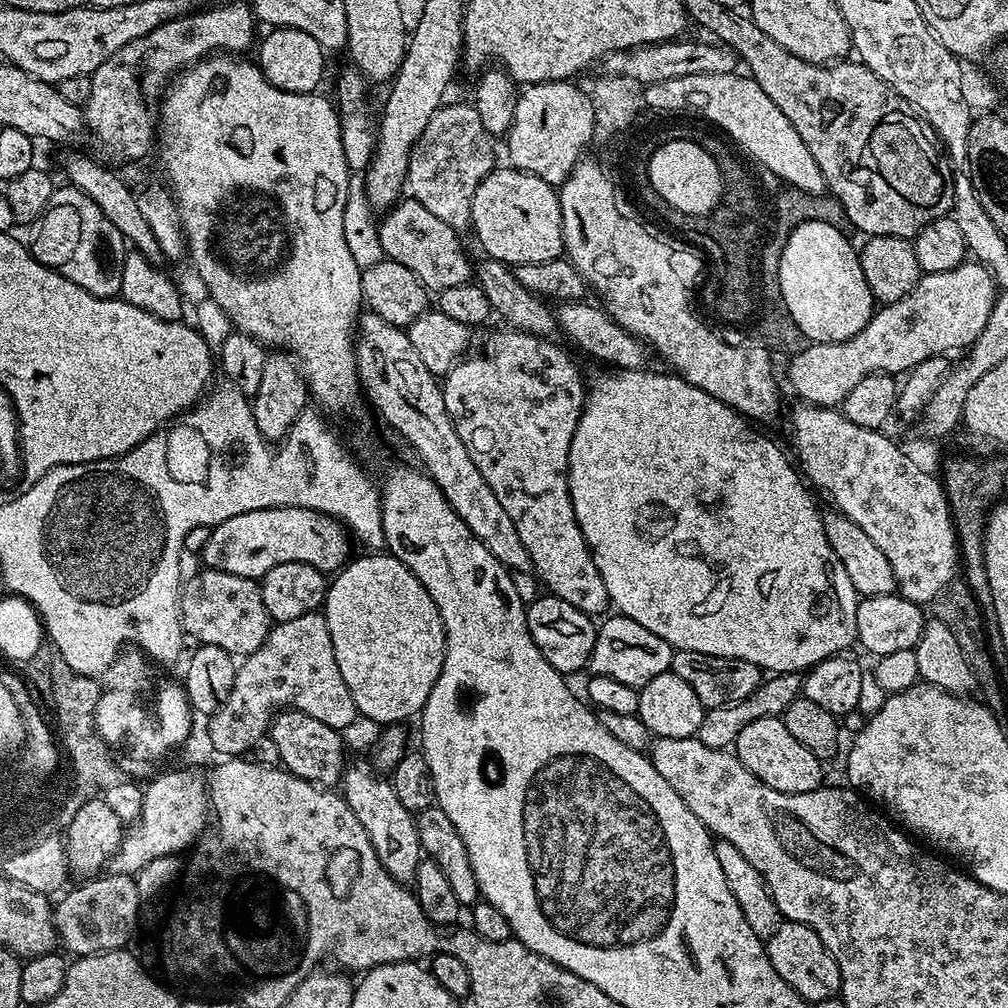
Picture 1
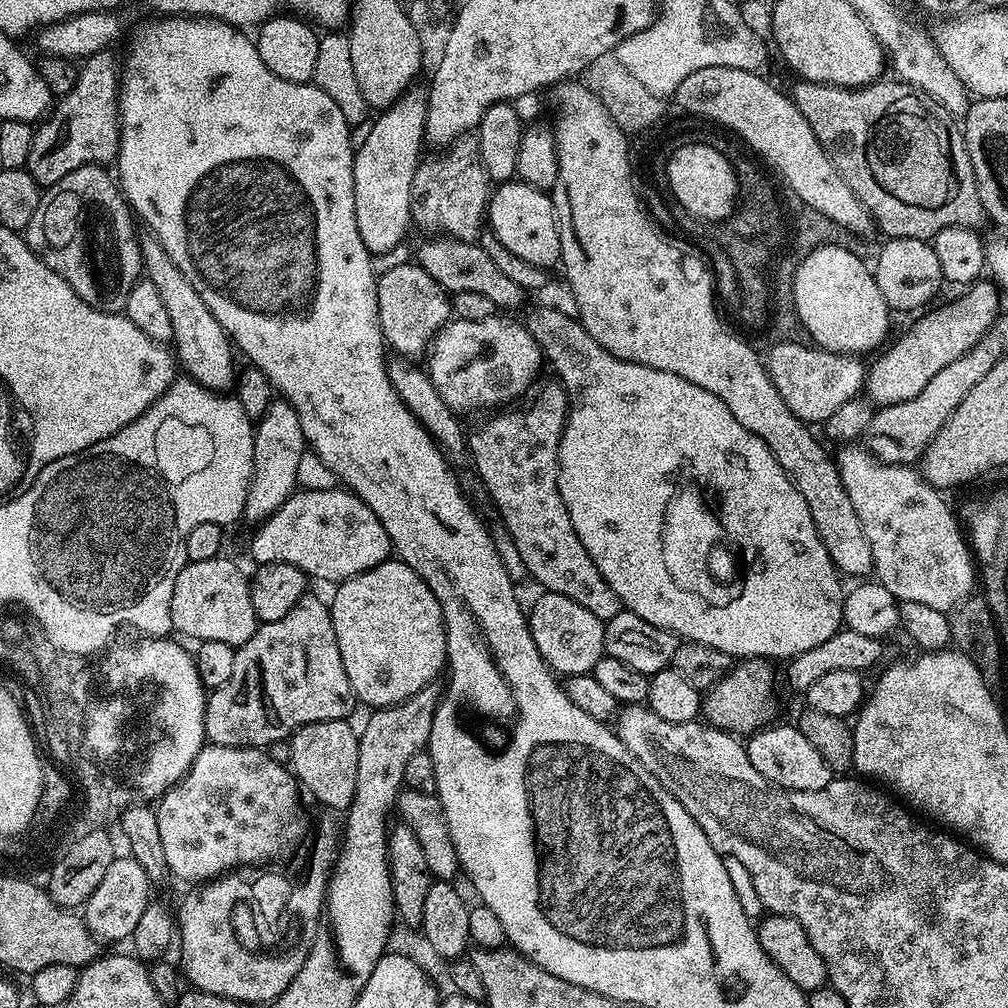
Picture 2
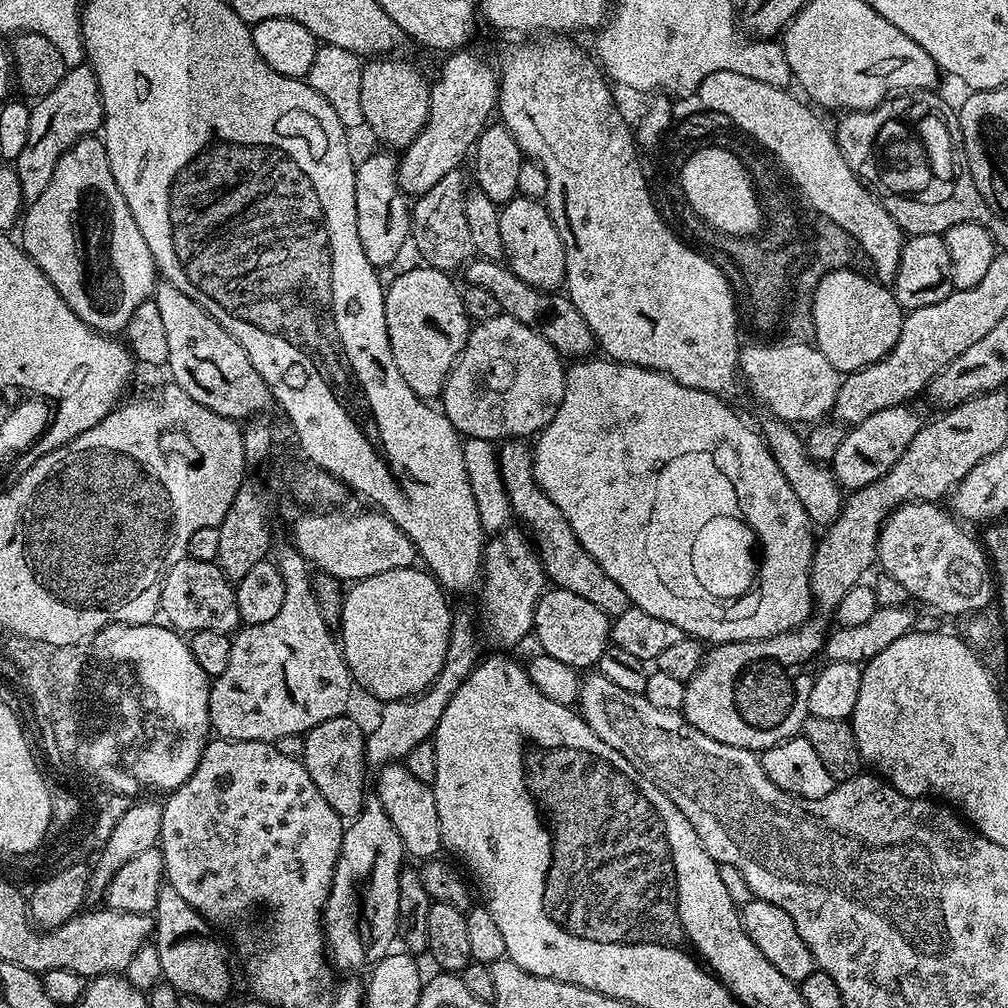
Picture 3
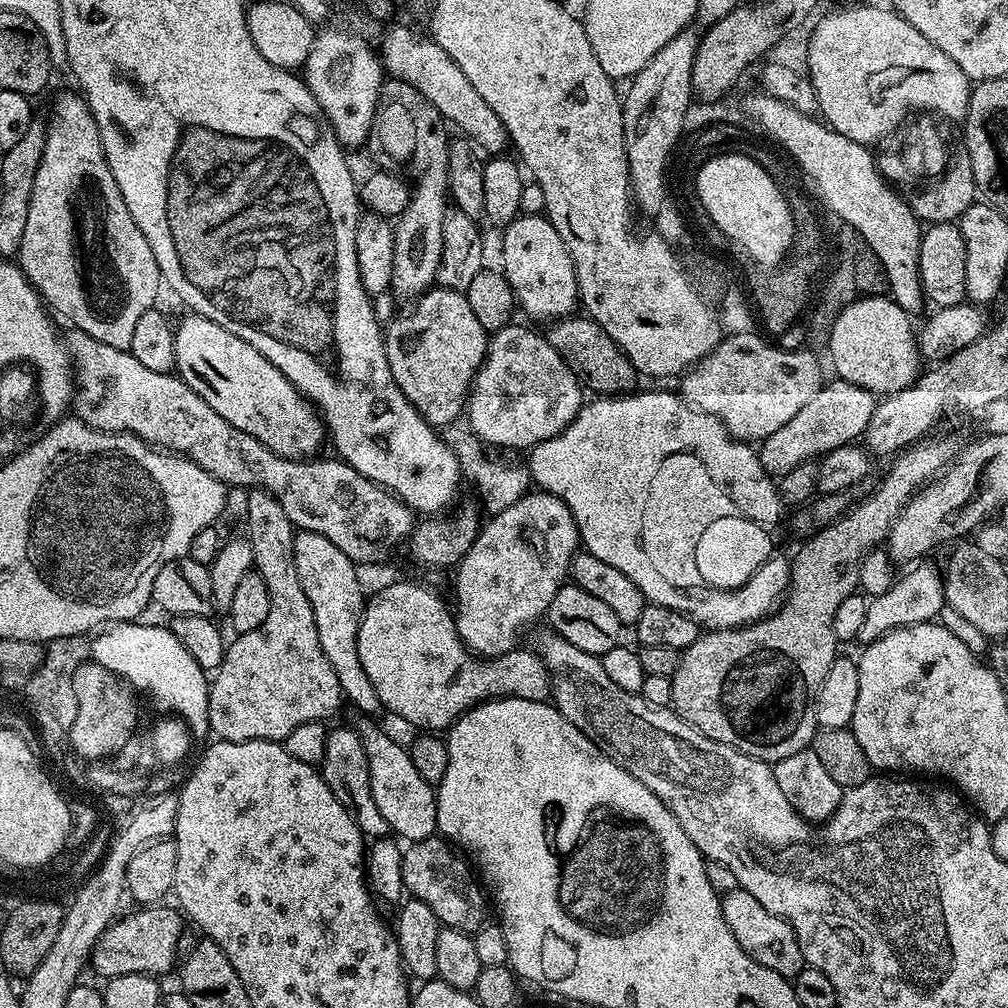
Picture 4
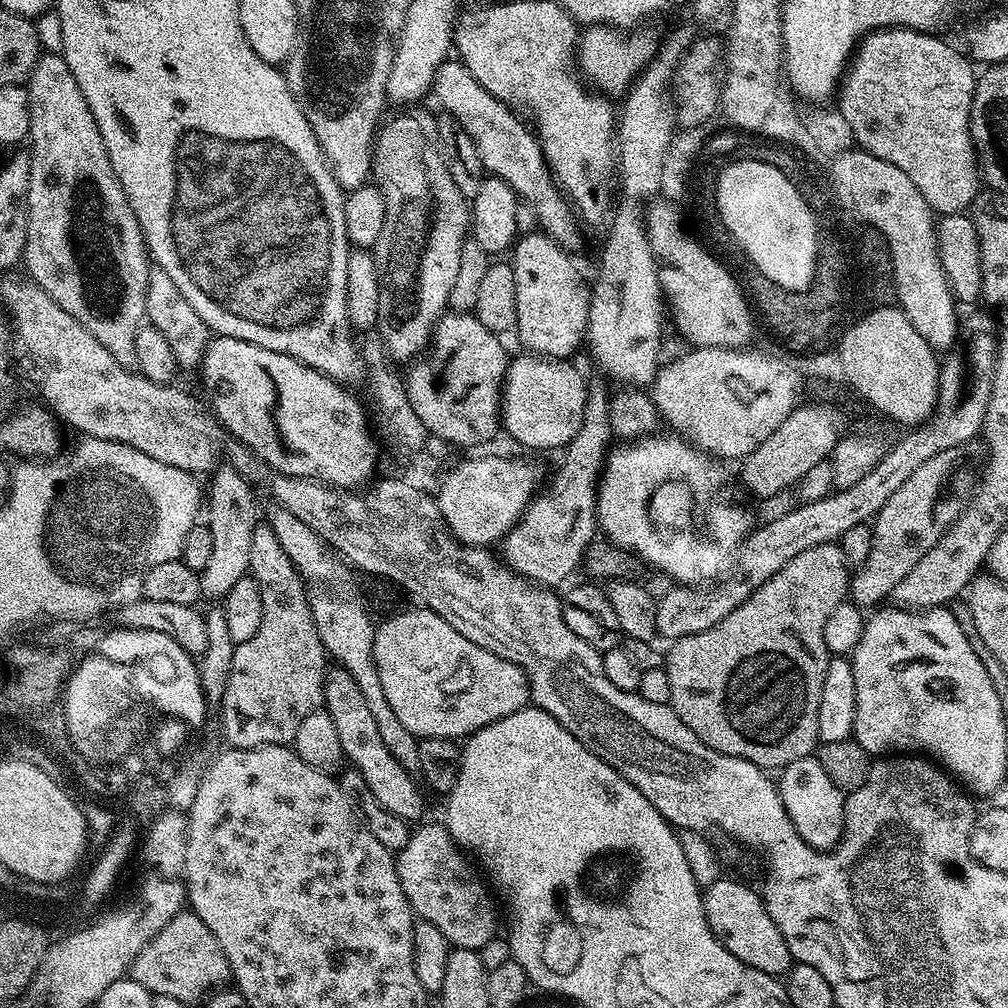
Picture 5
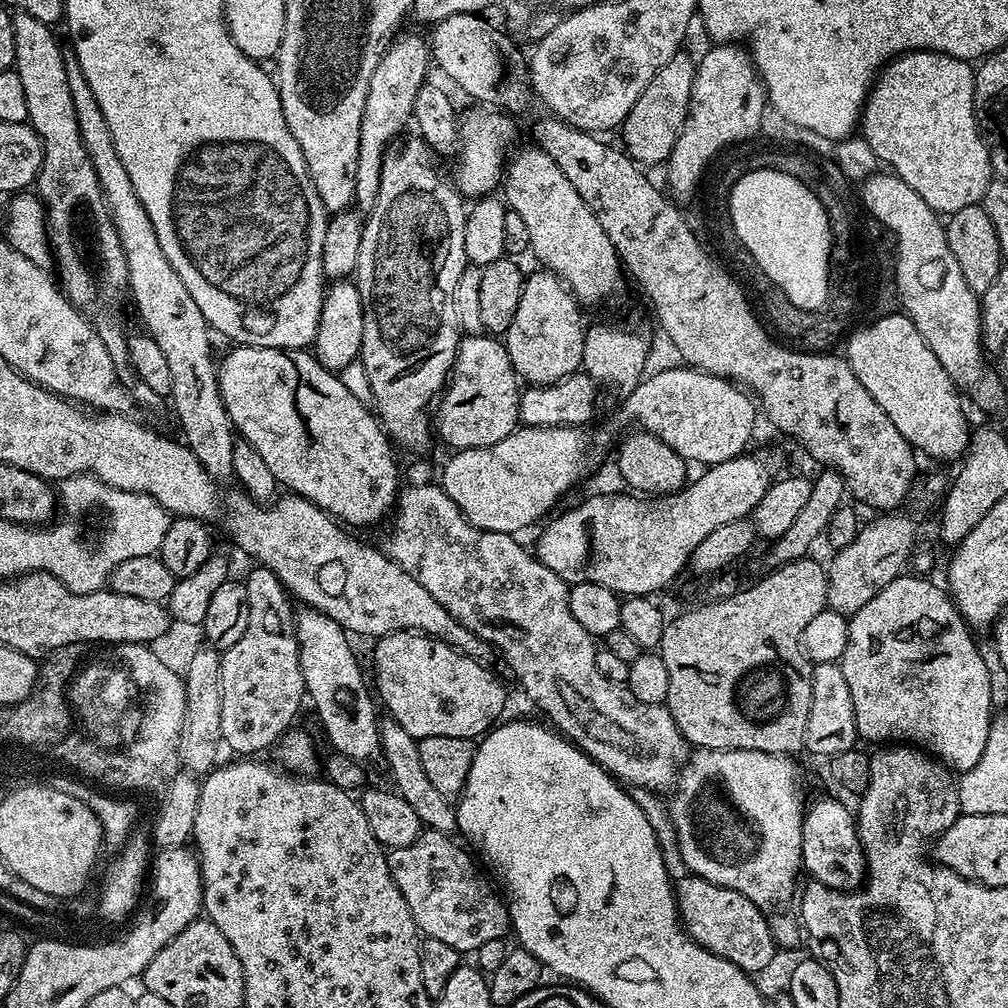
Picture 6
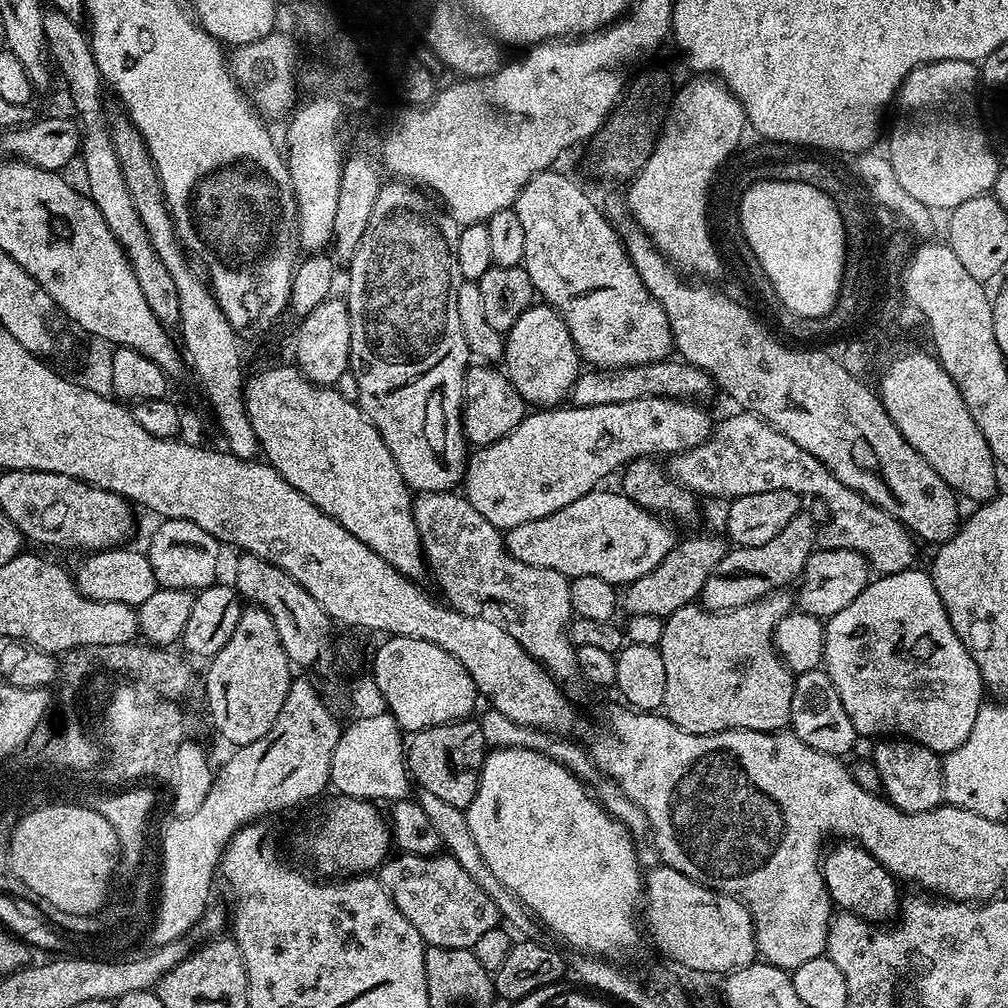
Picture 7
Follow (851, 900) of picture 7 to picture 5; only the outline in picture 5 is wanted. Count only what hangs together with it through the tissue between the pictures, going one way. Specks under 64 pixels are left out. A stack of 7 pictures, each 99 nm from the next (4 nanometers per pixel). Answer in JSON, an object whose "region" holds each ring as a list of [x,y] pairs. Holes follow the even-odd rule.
{"region":[[[815,755],[798,758],[798,762],[790,762],[779,773],[778,787],[782,806],[794,822],[794,830],[811,848],[827,850],[835,848],[840,836],[844,833],[844,801],[845,793],[841,792],[834,782],[822,770],[822,762]]]}

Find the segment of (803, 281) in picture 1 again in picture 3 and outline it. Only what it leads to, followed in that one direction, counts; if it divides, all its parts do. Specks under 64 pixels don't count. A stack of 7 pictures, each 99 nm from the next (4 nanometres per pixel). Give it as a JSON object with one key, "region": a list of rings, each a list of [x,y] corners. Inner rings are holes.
{"region":[[[847,266],[826,274],[812,298],[815,347],[841,374],[858,372],[887,356],[900,338],[905,318],[891,287],[851,270]]]}

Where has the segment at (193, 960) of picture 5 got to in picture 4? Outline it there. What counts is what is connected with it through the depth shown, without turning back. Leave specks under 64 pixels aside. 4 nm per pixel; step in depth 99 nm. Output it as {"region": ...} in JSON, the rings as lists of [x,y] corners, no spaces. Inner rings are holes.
{"region":[[[144,906],[140,912],[132,912],[121,915],[119,919],[110,925],[102,935],[100,941],[92,947],[92,955],[90,957],[91,971],[96,971],[103,978],[111,978],[113,976],[121,976],[122,974],[146,974],[157,978],[163,977],[163,972],[168,972],[177,967],[178,956],[176,960],[176,951],[180,948],[180,935],[184,932],[184,924],[186,920],[183,915],[175,907],[164,908],[165,906]]]}

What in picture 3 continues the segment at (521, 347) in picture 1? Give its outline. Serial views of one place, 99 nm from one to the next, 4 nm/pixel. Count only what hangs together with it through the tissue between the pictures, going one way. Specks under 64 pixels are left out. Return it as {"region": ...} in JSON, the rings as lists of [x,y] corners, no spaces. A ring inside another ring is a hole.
{"region":[[[517,438],[503,441],[499,445],[500,474],[509,496],[512,515],[528,527],[528,532],[536,543],[535,551],[544,567],[545,577],[555,587],[570,590],[570,594],[578,594],[578,598],[586,598],[586,602],[594,602],[594,606],[598,606],[598,610],[602,610],[610,618],[626,614],[630,606],[626,590],[622,590],[622,586],[618,586],[618,582],[614,582],[614,578],[610,578],[610,574],[606,574],[606,570],[602,570],[602,566],[594,562],[582,542],[578,542],[574,530],[570,530],[570,522],[566,522],[562,510],[558,510],[558,506],[554,506],[554,502],[546,498],[534,476],[532,448],[524,444],[527,443]]]}

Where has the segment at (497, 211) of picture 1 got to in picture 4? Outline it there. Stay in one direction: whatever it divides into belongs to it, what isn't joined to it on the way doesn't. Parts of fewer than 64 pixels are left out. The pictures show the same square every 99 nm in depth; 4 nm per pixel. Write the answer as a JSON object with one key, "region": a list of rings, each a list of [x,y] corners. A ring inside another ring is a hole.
{"region":[[[519,215],[506,225],[504,232],[504,277],[510,282],[512,293],[521,313],[543,322],[555,322],[577,311],[580,295],[576,281],[576,267],[566,250],[566,242],[554,230],[547,215]]]}

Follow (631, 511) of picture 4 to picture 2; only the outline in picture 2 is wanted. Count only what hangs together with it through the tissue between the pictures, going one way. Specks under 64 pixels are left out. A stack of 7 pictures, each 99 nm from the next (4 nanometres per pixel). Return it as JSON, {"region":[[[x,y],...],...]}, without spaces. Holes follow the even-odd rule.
{"region":[[[532,308],[528,312],[528,317],[523,317],[522,323],[534,338],[534,342],[538,342],[543,359],[547,363],[549,360],[553,370],[560,375],[557,376],[559,383],[564,385],[564,392],[568,395],[568,417],[564,419],[564,429],[558,446],[558,490],[562,494],[562,502],[566,502],[566,514],[570,514],[570,522],[574,522],[574,534],[578,534],[582,546],[586,546],[586,554],[590,554],[590,558],[594,558],[594,566],[598,566],[598,574],[602,574],[602,578],[606,578],[610,590],[614,590],[614,594],[618,594],[621,605],[627,611],[638,614],[638,618],[650,622],[650,626],[658,626],[662,630],[674,633],[681,641],[702,642],[706,646],[714,646],[714,650],[722,650],[727,656],[733,658],[763,658],[769,662],[777,662],[776,660],[787,662],[806,650],[814,650],[814,646],[819,646],[821,642],[826,642],[826,638],[841,631],[846,595],[845,585],[842,586],[839,582],[839,579],[842,578],[841,573],[837,571],[825,544],[821,541],[805,498],[798,492],[786,472],[782,470],[782,466],[778,465],[778,460],[770,453],[769,447],[762,439],[750,434],[750,430],[746,430],[746,426],[742,426],[742,422],[738,422],[738,418],[734,418],[734,414],[730,414],[730,410],[726,410],[723,402],[714,398],[714,394],[710,394],[710,390],[702,390],[702,386],[694,386],[694,382],[686,382],[686,378],[678,378],[678,374],[670,374],[666,370],[654,370],[650,366],[626,362],[622,358],[610,354],[605,348],[598,346],[598,342],[594,342],[594,338],[590,338],[590,334],[580,325],[579,319],[575,315],[567,316],[566,313],[559,312],[556,308]],[[712,476],[714,478],[718,476],[718,492],[724,498],[724,506],[732,504],[732,506],[744,508],[744,502],[746,504],[750,502],[750,506],[766,506],[768,510],[772,510],[774,516],[780,516],[778,520],[780,520],[782,528],[788,530],[786,534],[794,534],[794,540],[798,540],[798,544],[800,544],[798,552],[802,554],[802,558],[798,558],[798,562],[804,562],[804,564],[798,564],[796,568],[804,576],[794,576],[794,588],[790,588],[790,594],[784,596],[788,600],[780,600],[784,604],[788,602],[786,608],[776,608],[776,604],[774,604],[774,608],[768,608],[762,600],[754,600],[754,598],[758,598],[752,590],[756,586],[746,586],[742,568],[734,550],[729,552],[728,564],[724,564],[724,568],[720,568],[720,572],[712,572],[712,568],[704,568],[704,560],[700,560],[700,568],[696,568],[696,520],[700,520],[700,512],[705,511],[703,504],[700,504],[694,482],[712,478]],[[724,572],[732,572],[732,580],[728,580],[728,576],[724,576]],[[712,580],[716,580],[716,584],[712,584]],[[720,580],[728,580],[728,592],[724,592],[724,596],[720,596],[720,592],[716,592],[716,588],[720,588]]]}

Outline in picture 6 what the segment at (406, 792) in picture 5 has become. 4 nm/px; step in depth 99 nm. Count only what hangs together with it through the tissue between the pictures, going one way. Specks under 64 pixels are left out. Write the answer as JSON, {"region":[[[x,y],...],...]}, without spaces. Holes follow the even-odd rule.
{"region":[[[301,607],[294,619],[304,691],[310,704],[312,700],[312,708],[324,727],[325,738],[332,743],[331,751],[357,762],[377,759],[380,756],[377,701],[369,681],[368,684],[364,681],[364,672],[356,661],[356,652],[348,641],[351,640],[349,633],[338,622],[334,622],[334,618],[316,608]]]}

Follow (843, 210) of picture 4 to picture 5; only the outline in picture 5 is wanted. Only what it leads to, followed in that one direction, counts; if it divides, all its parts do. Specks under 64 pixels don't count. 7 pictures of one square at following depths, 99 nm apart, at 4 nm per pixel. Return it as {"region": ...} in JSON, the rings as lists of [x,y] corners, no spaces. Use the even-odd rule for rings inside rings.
{"region":[[[845,150],[832,164],[831,183],[841,197],[852,203],[863,223],[877,230],[887,241],[892,259],[893,278],[900,311],[910,318],[914,330],[926,338],[933,350],[948,350],[958,339],[956,308],[958,301],[952,295],[936,245],[936,226],[931,206],[922,198],[918,186],[890,162],[882,162],[874,154],[863,150]]]}

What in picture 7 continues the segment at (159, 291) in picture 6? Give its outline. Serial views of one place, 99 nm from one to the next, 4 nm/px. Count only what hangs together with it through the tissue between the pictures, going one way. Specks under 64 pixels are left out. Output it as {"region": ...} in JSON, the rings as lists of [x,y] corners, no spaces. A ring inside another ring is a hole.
{"region":[[[49,7],[42,18],[42,30],[46,34],[48,43],[47,55],[59,79],[61,76],[68,83],[68,96],[72,99],[73,110],[76,111],[74,119],[80,126],[78,156],[81,161],[84,159],[84,176],[88,179],[86,195],[94,202],[94,206],[98,206],[102,218],[106,218],[106,226],[110,226],[114,238],[128,256],[134,276],[142,286],[142,294],[145,295],[150,310],[154,310],[156,317],[165,326],[176,326],[180,322],[178,286],[174,286],[174,278],[162,264],[162,258],[158,258],[154,250],[154,242],[150,240],[150,234],[142,224],[134,198],[130,196],[130,186],[126,186],[126,178],[118,162],[118,154],[114,150],[110,116],[104,113],[104,104],[100,101],[102,77],[94,62],[89,33],[85,29],[83,32],[80,27],[77,21],[66,18],[66,14],[53,7]]]}

